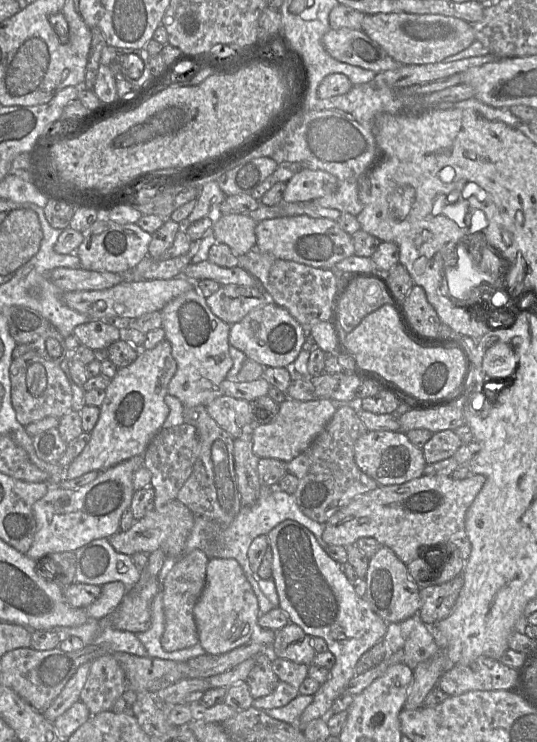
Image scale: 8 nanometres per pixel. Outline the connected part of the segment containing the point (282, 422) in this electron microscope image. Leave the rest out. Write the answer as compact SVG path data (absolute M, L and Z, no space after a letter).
M287 398L279 404L279 412L269 424L251 428L253 453L259 459L272 458L290 462L312 444L336 410L331 400L325 398L307 402Z

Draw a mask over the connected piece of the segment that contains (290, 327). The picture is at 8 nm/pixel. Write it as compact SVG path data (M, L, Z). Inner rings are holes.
M269 301L249 312L241 321L231 324L229 344L242 351L248 359L263 365L264 367L287 367L298 357L305 342L305 330L301 324L289 313L289 311Z

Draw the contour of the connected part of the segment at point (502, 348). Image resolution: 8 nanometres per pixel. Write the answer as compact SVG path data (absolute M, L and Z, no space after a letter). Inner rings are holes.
M504 342L490 345L482 359L482 368L492 381L509 380L514 378L518 365L518 355L513 347Z

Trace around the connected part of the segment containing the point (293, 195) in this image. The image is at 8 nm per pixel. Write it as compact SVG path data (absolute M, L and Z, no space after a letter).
M303 168L286 182L283 201L312 201L334 193L337 188L338 179L334 175L323 170Z

